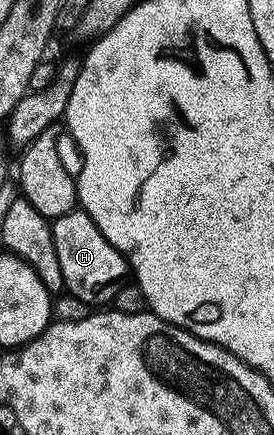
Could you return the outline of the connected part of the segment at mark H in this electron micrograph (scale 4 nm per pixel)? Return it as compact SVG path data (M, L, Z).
M82 208L54 219L53 244L57 244L57 257L61 260L61 276L65 276L66 293L77 300L84 301L92 308L107 308L114 303L117 292L128 285L127 257L117 252L117 248L113 248L105 236L101 236L101 228L93 224Z

